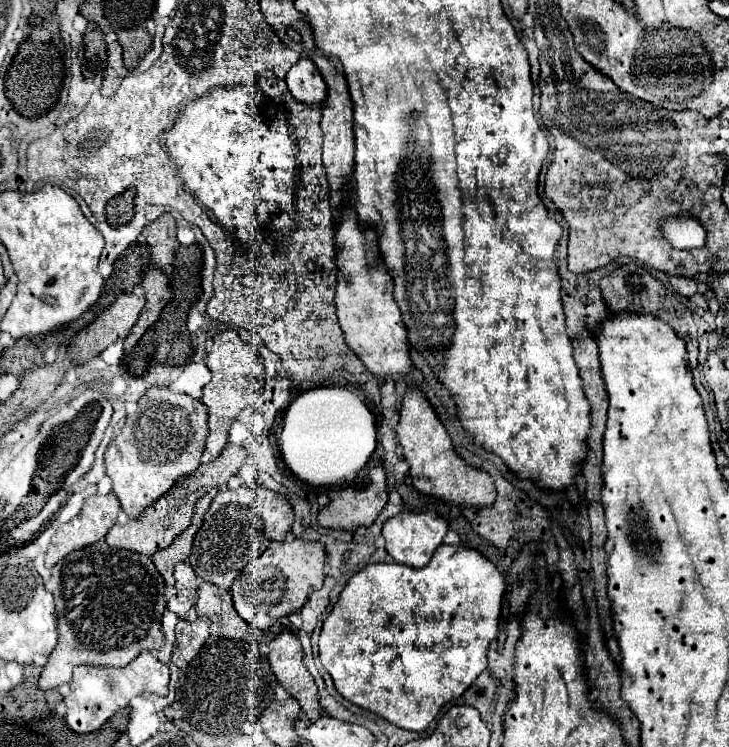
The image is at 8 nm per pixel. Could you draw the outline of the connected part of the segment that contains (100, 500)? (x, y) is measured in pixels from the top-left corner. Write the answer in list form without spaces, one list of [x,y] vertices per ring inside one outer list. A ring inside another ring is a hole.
[[[113,492],[105,496],[91,496],[85,500],[81,512],[71,518],[67,524],[59,526],[59,530],[49,540],[45,565],[52,568],[69,552],[105,540],[107,530],[115,524],[119,512],[119,500]]]

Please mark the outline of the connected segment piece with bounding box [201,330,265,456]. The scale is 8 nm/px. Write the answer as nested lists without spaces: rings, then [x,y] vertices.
[[[225,330],[213,338],[213,348],[205,358],[211,370],[211,382],[203,390],[203,404],[209,410],[209,436],[207,450],[213,456],[219,456],[227,444],[229,420],[237,416],[247,404],[249,394],[257,392],[265,384],[265,368],[259,362],[259,352],[251,344],[243,342],[235,330]]]

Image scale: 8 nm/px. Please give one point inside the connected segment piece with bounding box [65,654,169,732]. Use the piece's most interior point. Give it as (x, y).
(96, 693)

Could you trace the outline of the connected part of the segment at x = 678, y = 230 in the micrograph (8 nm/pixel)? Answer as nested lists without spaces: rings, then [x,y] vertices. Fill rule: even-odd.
[[[669,216],[659,224],[659,230],[673,248],[695,250],[707,244],[707,230],[695,220],[695,216]]]

